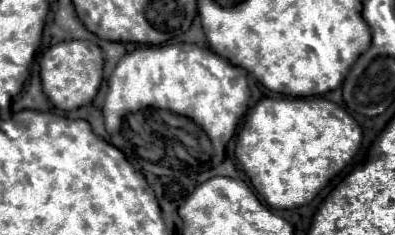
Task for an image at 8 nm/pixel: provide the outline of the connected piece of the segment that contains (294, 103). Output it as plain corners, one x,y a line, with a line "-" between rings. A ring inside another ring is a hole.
280,97
262,99
246,115
246,121
236,137
235,155
244,173
250,177
258,195
274,209
294,209
310,203
322,187
330,183
356,155
362,139
362,129
352,115
340,105
322,97

